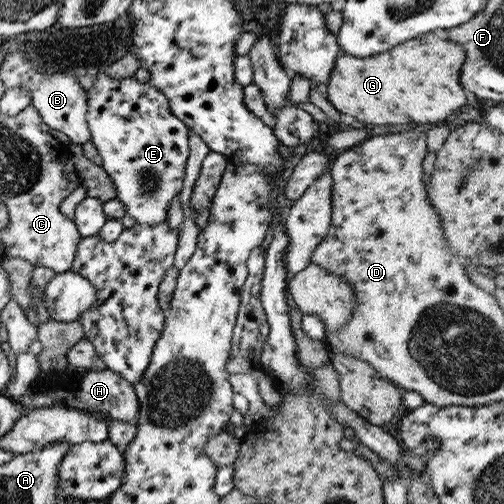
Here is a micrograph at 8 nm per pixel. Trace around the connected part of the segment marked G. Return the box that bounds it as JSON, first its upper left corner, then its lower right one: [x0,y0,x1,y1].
[323,33,469,124]

